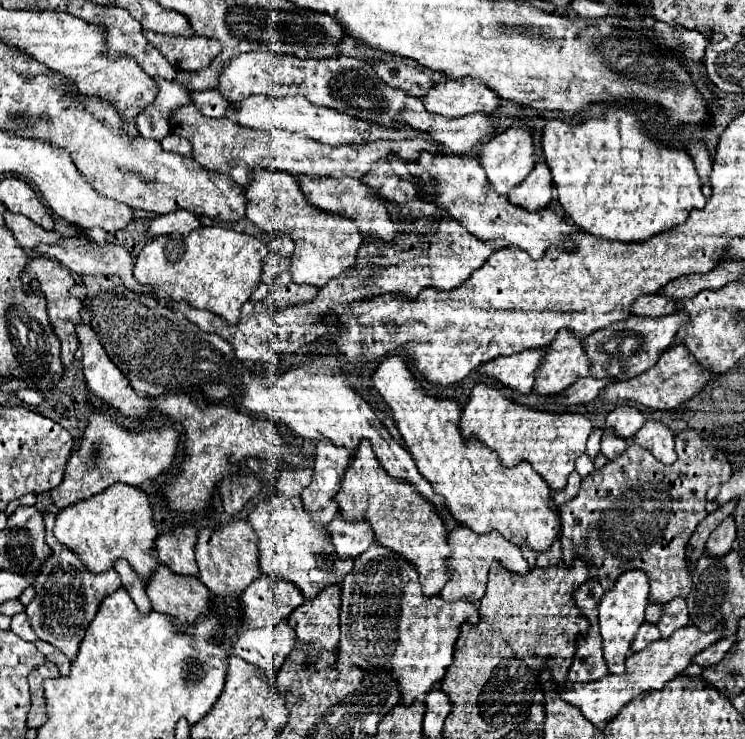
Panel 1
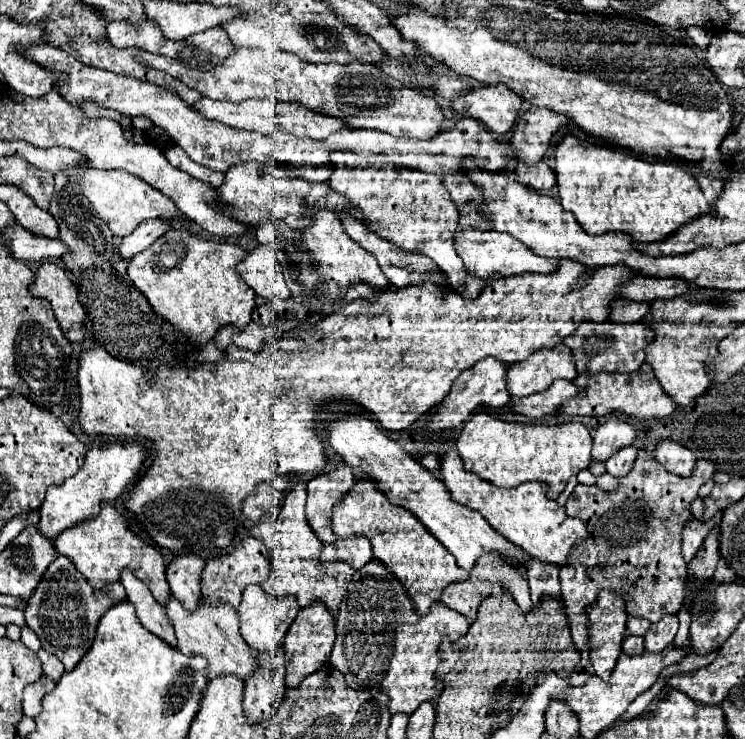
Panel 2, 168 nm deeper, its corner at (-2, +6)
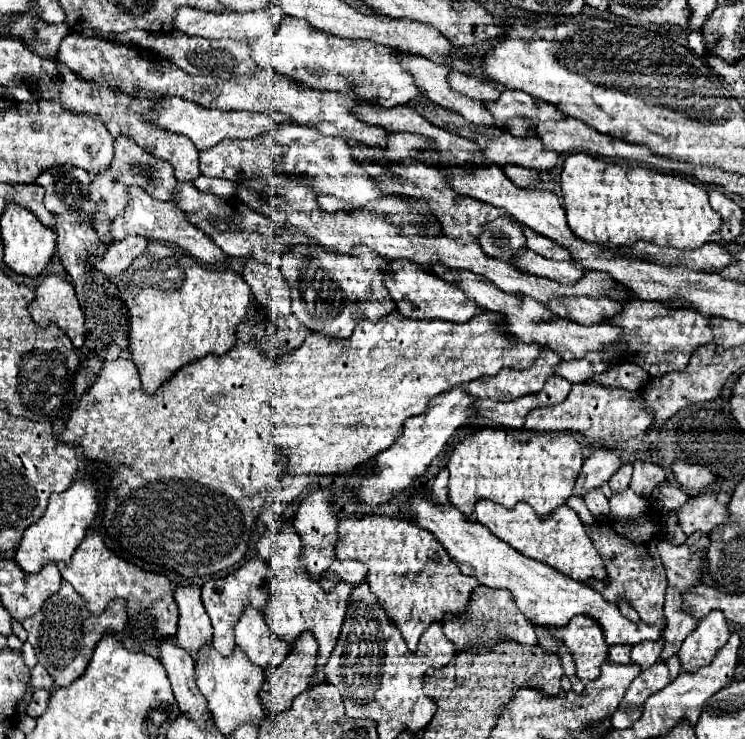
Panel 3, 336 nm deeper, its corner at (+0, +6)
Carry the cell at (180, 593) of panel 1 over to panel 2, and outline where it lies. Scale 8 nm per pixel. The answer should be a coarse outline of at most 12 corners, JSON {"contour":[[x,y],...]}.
{"contour":[[169,598],[179,650],[207,660],[209,680],[247,680],[257,658],[229,604],[189,612]]}

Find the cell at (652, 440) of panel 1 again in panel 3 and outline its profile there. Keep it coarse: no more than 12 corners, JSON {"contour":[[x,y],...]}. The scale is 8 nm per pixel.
{"contour":[[677,458],[671,472],[683,488],[703,490],[715,480],[705,466]]}

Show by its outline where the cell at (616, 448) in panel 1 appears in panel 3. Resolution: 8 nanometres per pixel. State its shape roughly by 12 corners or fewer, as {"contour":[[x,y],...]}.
{"contour":[[631,464],[611,476],[609,486],[613,492],[625,490],[631,480]]}

